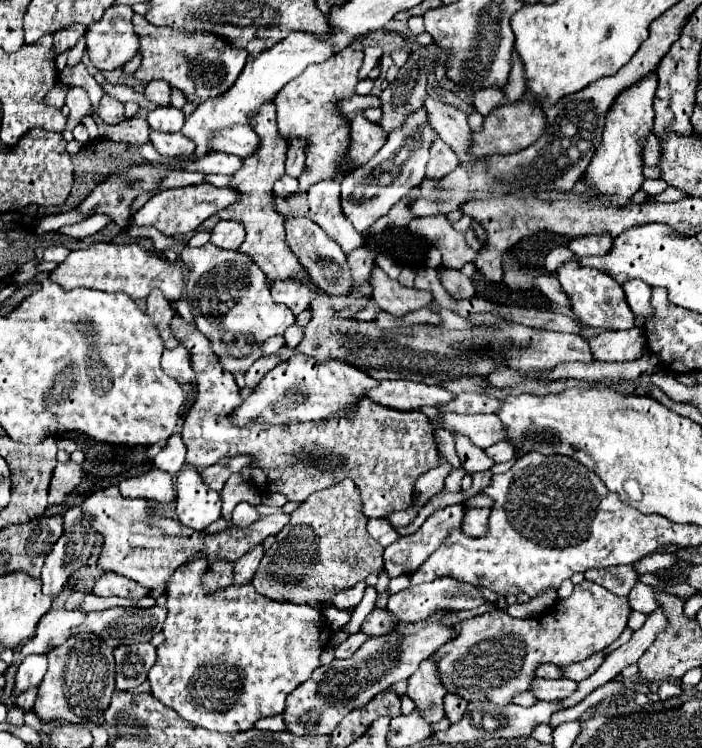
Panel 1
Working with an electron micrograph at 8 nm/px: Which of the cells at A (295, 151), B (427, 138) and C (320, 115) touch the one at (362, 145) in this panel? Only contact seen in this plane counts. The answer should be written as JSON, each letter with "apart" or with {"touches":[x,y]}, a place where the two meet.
{"A":"apart","B":{"touches":[374,155]},"C":{"touches":[348,146]}}

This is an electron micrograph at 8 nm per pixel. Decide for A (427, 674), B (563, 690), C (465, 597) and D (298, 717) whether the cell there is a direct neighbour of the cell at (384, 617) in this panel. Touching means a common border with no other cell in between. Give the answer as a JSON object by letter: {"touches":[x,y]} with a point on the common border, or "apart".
{"A":"apart","B":"apart","C":{"touches":[393,616]},"D":{"touches":[382,634]}}

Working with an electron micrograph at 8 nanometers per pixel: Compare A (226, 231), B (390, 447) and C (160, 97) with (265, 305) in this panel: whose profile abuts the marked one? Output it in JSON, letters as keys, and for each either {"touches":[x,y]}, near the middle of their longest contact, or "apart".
{"A":{"touches":[222,247]},"B":{"touches":[212,350]},"C":"apart"}

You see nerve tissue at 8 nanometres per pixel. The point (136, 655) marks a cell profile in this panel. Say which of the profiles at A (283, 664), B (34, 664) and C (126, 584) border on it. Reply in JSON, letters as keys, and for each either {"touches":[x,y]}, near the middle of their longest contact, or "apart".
{"A":{"touches":[152,665]},"B":"apart","C":"apart"}

